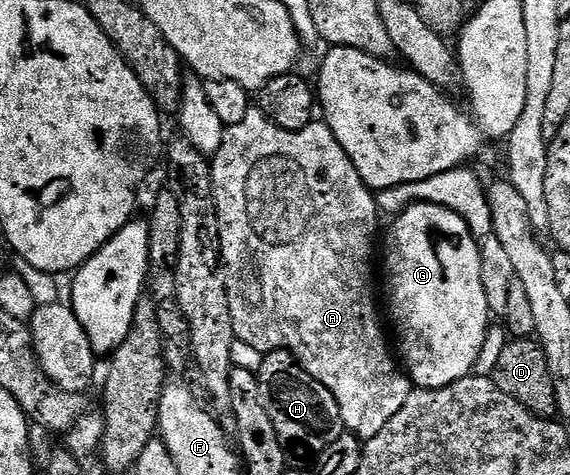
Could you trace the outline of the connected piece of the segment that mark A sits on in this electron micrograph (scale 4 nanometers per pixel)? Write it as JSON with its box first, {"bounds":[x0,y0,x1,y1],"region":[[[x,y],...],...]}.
{"bounds":[210,107,413,439],"region":[[[258,107],[251,108],[241,119],[241,123],[233,123],[223,130],[221,147],[210,158],[211,178],[213,179],[213,199],[219,212],[219,255],[223,266],[223,278],[227,284],[229,299],[229,315],[233,319],[233,331],[240,342],[243,341],[259,355],[274,353],[277,349],[286,349],[298,359],[299,366],[317,383],[321,383],[337,399],[337,407],[341,411],[343,428],[354,433],[360,439],[377,435],[401,407],[405,407],[405,399],[413,392],[410,376],[401,368],[400,362],[391,358],[391,349],[387,346],[387,337],[383,334],[383,321],[379,318],[379,309],[375,306],[375,236],[379,233],[381,214],[375,202],[375,193],[367,188],[361,179],[357,167],[345,155],[341,143],[333,135],[333,131],[322,120],[312,120],[310,125],[297,131],[283,129],[273,123],[270,117]]]}

